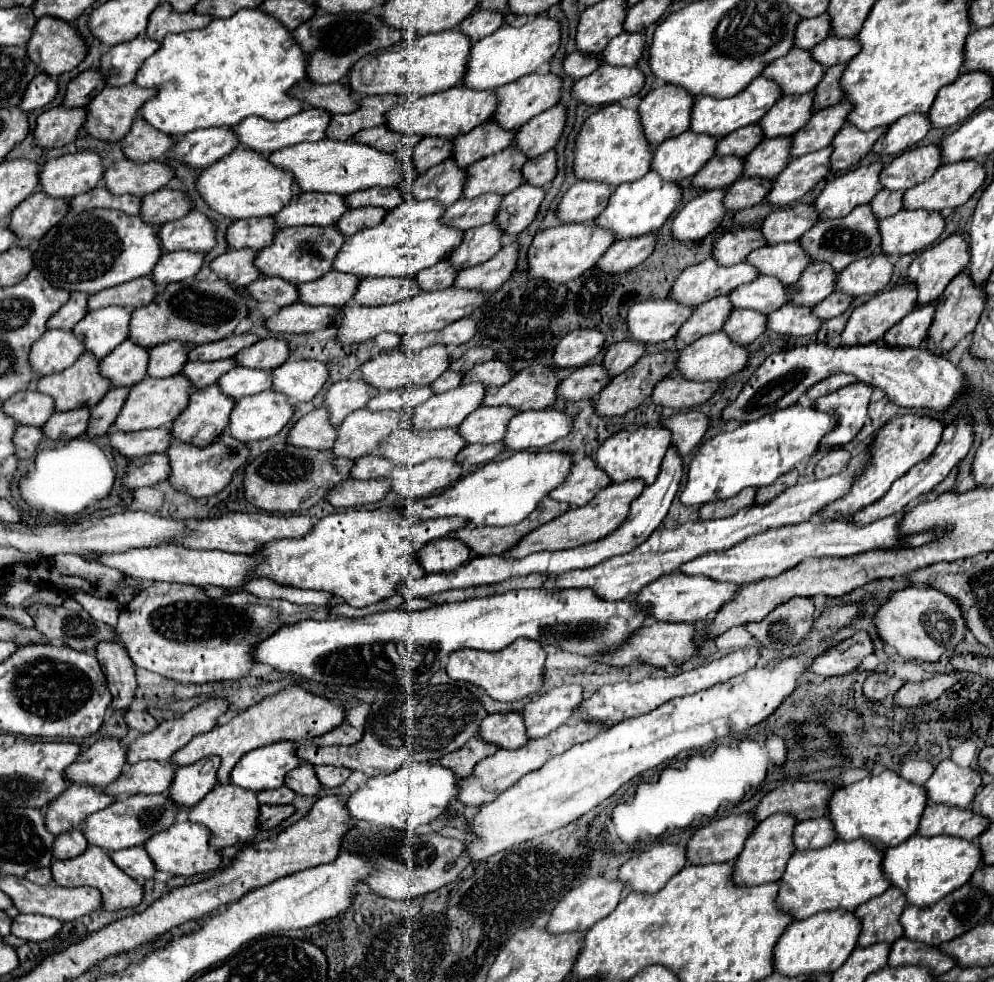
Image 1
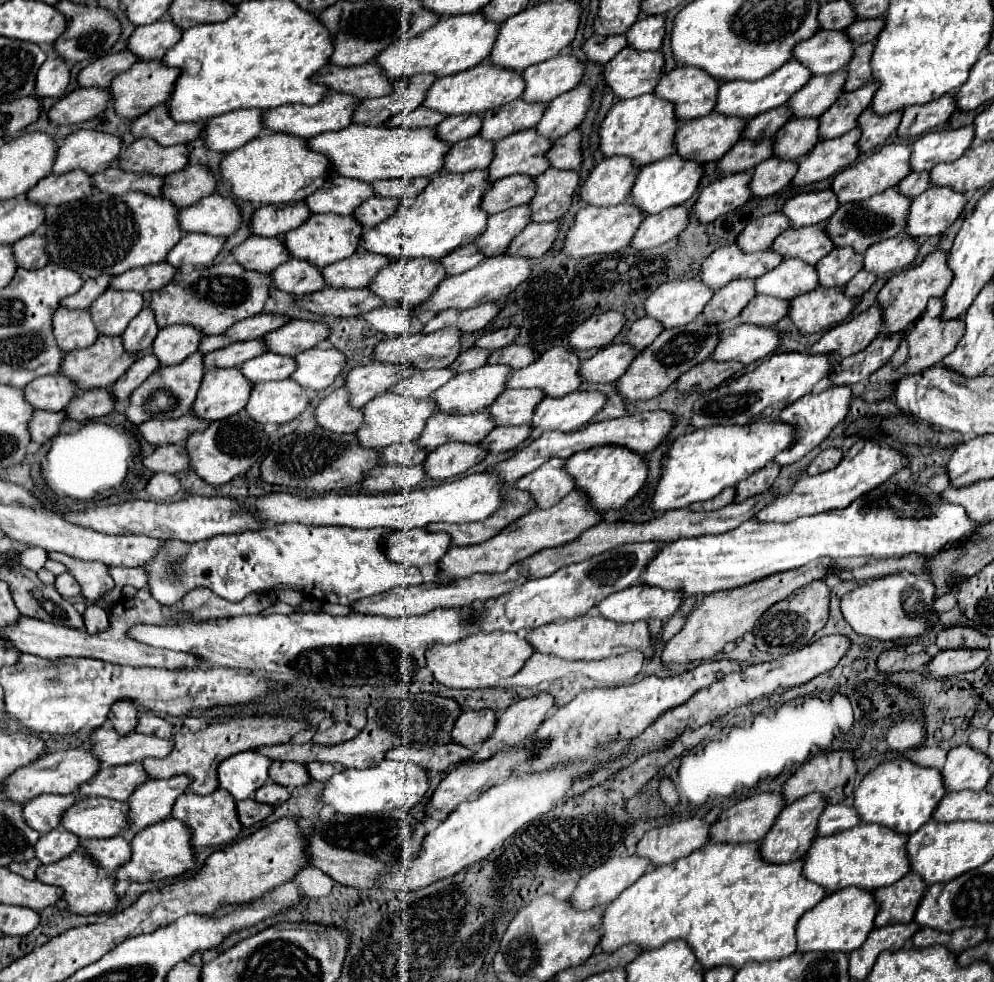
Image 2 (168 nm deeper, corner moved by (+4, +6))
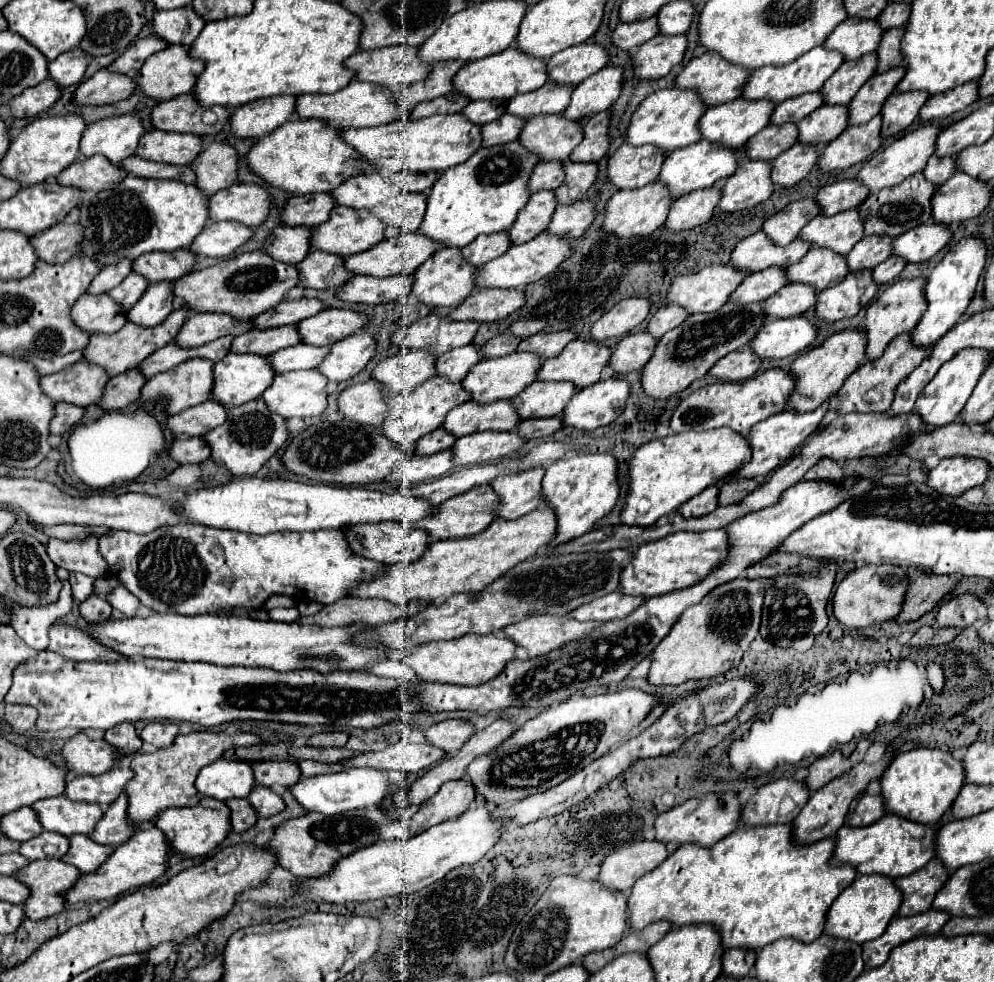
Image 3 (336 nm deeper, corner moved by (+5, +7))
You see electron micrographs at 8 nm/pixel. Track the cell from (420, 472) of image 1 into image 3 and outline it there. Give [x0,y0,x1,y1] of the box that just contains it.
[453,431,527,465]

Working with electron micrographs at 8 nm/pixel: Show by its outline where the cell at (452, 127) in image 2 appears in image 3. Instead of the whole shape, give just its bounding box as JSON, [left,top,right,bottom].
[463,101,505,123]

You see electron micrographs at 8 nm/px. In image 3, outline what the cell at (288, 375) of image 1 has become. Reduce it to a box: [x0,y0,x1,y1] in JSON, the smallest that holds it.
[317,331,377,381]

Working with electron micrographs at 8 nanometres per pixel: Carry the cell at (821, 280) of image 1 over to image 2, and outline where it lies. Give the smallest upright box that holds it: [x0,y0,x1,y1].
[816,248,862,288]

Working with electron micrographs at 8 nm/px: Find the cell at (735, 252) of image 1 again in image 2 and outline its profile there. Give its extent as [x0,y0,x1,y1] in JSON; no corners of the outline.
[736,212,788,254]

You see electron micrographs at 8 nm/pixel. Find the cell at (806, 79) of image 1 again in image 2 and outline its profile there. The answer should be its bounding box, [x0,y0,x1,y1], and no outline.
[794,30,854,76]

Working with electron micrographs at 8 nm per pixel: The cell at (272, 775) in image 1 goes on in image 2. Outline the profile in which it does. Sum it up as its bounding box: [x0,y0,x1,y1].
[218,750,272,800]

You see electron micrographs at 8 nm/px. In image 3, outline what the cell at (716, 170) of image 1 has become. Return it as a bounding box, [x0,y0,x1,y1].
[747,123,799,161]

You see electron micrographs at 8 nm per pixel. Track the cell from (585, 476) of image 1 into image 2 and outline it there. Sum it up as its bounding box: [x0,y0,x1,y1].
[516,460,574,508]

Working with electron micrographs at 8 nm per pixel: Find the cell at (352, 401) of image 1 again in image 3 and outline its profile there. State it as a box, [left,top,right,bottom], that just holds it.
[373,351,437,395]

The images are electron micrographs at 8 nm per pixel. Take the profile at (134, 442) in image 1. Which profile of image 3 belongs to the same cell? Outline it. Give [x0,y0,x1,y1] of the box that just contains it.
[167,399,227,437]

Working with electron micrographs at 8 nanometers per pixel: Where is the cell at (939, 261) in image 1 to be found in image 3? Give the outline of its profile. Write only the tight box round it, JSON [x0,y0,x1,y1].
[863,279,927,361]

